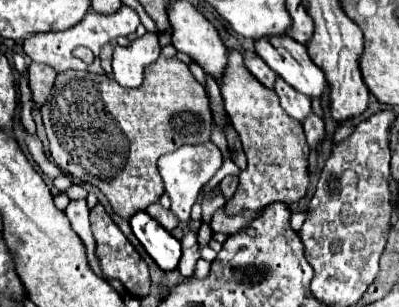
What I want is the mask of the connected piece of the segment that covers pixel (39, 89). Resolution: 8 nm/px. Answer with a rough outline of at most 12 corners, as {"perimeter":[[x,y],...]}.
{"perimeter":[[31,63],[29,87],[37,107],[43,107],[57,71]]}

